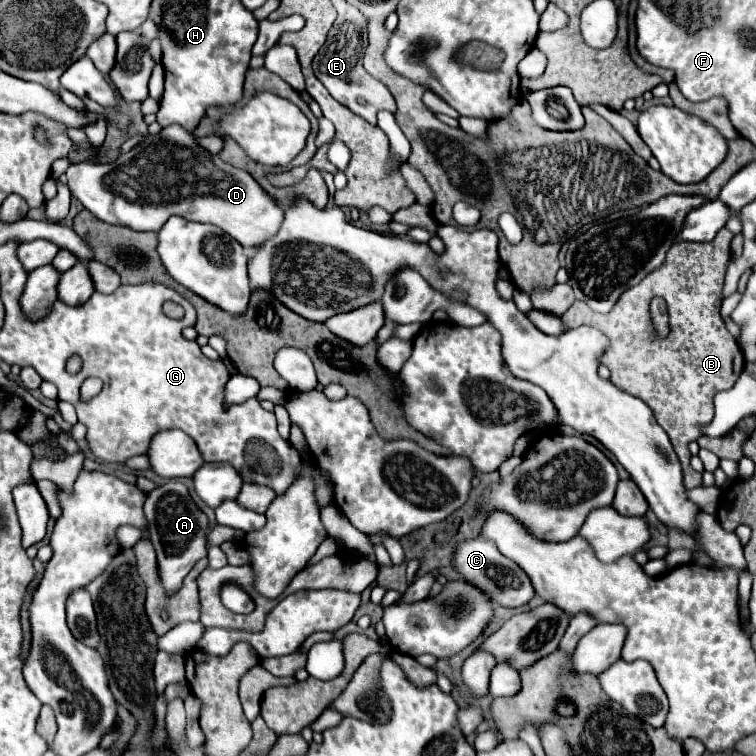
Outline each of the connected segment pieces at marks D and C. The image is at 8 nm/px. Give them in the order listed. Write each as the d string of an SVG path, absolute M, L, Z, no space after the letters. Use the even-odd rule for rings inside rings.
M170 124L162 128L160 134L148 134L140 144L122 154L112 164L96 164L82 162L72 164L66 170L68 188L74 198L78 198L86 210L98 216L102 222L128 226L134 230L150 230L158 232L166 220L174 214L184 216L194 222L210 222L220 226L226 234L236 238L244 248L256 248L268 242L284 220L284 210L246 170L240 170L232 164L222 162L220 156L210 154L206 148L198 144L198 140L178 124Z
M484 536L458 542L454 556L452 556L452 566L466 582L470 582L478 590L482 590L490 600L494 596L492 602L496 602L498 606L516 608L516 606L526 604L534 596L534 588L530 584L530 578L524 574L524 570L510 558L502 556L498 552L496 544Z

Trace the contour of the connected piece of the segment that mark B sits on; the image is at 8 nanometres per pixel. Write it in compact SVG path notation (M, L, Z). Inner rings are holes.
M722 228L712 242L674 242L664 264L652 270L638 286L626 290L612 312L596 314L576 300L562 316L568 328L588 324L610 338L610 348L600 358L602 364L610 368L612 382L620 390L650 404L682 462L688 490L702 484L702 474L690 466L688 444L698 440L700 426L714 418L714 394L730 390L744 370L742 350L720 316L724 274L732 260L732 238L734 234ZM654 296L666 300L670 318L670 334L666 338L654 336L648 312L648 302Z

